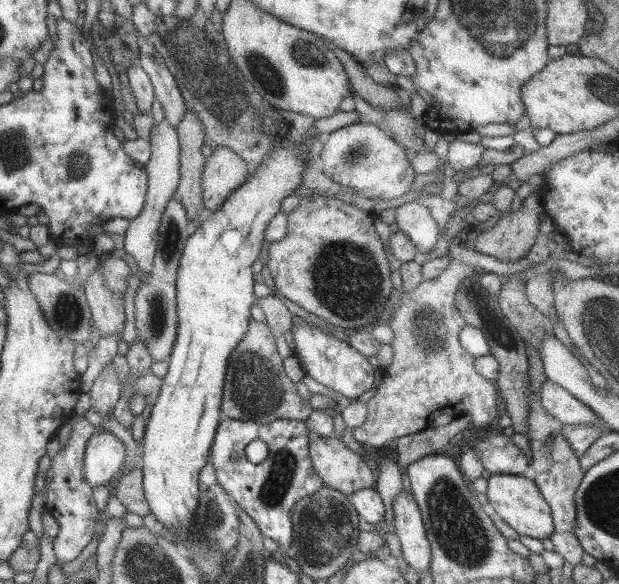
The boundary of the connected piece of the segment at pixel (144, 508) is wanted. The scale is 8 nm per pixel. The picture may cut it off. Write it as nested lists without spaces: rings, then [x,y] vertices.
[[[139,466],[130,470],[117,483],[115,496],[127,512],[144,518],[150,513],[150,510],[144,497],[142,482],[143,473]]]

